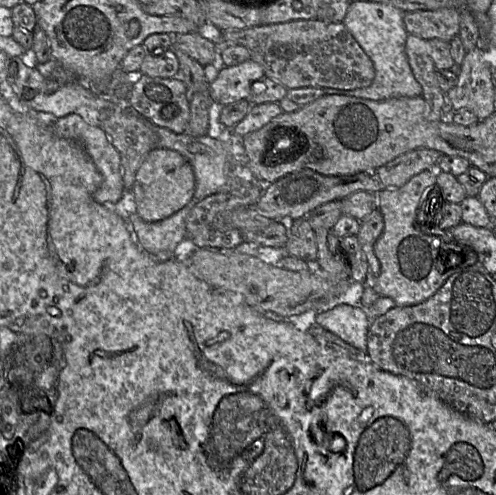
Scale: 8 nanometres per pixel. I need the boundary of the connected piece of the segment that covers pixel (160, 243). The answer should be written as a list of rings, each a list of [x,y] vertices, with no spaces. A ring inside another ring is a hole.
[[[204,197],[199,200],[192,198],[182,209],[157,222],[146,222],[137,213],[132,214],[129,220],[145,252],[160,261],[175,258],[177,245],[186,237],[187,215],[202,199]]]

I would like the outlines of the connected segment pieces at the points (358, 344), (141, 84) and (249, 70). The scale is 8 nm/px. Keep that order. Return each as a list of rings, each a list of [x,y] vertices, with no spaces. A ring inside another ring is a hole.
[[[340,304],[331,310],[318,314],[316,322],[359,351],[367,352],[370,322],[361,309]]]
[[[142,75],[132,85],[128,103],[142,117],[158,127],[176,134],[183,134],[190,118],[189,102],[185,84],[178,78],[153,78]],[[168,104],[176,104],[178,114],[172,119],[164,119],[160,112]]]
[[[251,58],[235,66],[225,66],[209,85],[212,101],[226,106],[248,100],[252,84],[263,77],[263,67]]]

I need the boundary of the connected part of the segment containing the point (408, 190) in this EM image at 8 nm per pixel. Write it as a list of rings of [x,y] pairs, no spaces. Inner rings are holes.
[[[429,169],[413,176],[400,188],[385,189],[376,194],[377,209],[381,212],[384,220],[384,228],[374,244],[374,253],[380,263],[380,273],[372,283],[373,290],[380,297],[391,298],[396,306],[406,307],[420,304],[430,298],[453,274],[461,271],[461,266],[456,266],[453,255],[443,254],[440,241],[432,235],[425,234],[418,224],[416,225],[417,209],[420,202],[427,198],[427,191],[436,185],[436,169]]]

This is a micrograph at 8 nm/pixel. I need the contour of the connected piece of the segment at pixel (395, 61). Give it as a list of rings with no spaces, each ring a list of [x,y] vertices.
[[[352,2],[342,23],[373,62],[375,77],[370,86],[354,90],[322,88],[326,95],[343,95],[382,101],[390,98],[422,96],[422,87],[415,79],[405,52],[408,32],[403,22],[404,12],[392,5],[370,2]]]

